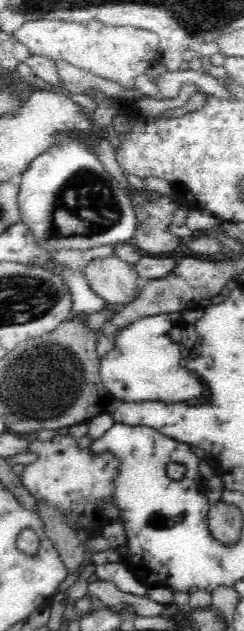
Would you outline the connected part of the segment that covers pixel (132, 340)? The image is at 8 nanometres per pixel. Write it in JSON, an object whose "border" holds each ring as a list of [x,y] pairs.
{"border":[[[176,312],[139,319],[118,332],[114,348],[103,357],[99,368],[102,385],[112,398],[121,402],[159,400],[171,405],[195,402],[202,394],[202,386],[184,368],[186,362],[182,362],[180,354],[182,330],[186,325]]]}

